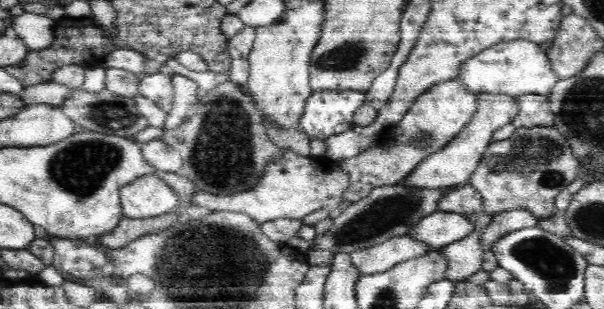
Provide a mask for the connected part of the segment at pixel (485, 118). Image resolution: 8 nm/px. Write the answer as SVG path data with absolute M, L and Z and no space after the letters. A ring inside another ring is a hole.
M478 92L478 108L470 119L470 122L461 130L456 138L446 144L442 150L430 154L424 158L412 174L404 178L400 183L408 187L418 187L422 189L439 189L442 187L454 187L468 184L483 152L490 146L494 130L511 123L518 116L518 103L516 97L505 94L492 94L488 92Z

